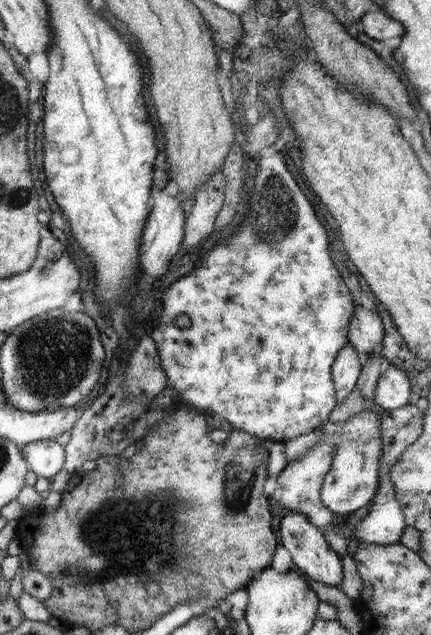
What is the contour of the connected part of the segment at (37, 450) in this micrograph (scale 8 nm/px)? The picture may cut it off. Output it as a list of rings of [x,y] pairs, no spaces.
[[[42,440],[21,446],[22,456],[38,477],[49,478],[65,465],[65,446],[54,440]]]

